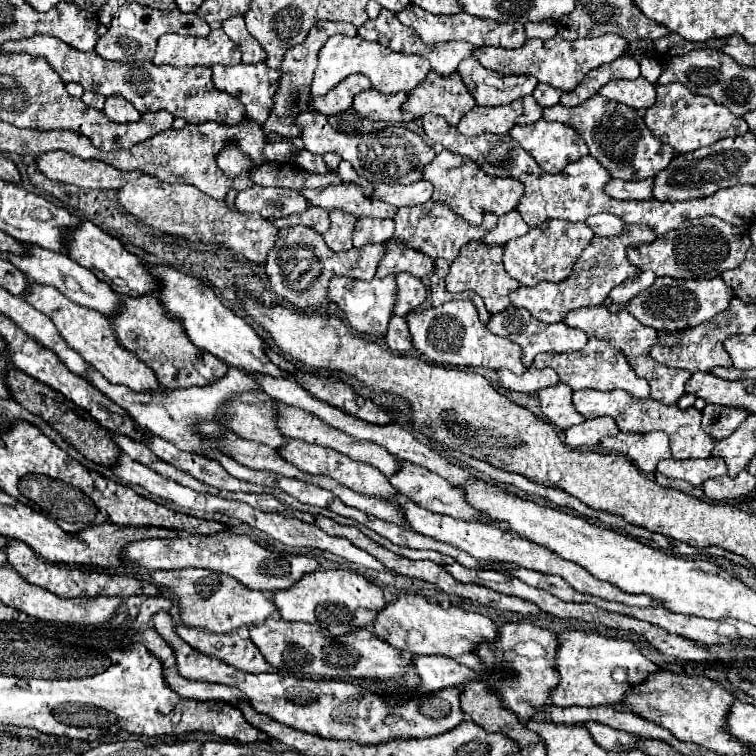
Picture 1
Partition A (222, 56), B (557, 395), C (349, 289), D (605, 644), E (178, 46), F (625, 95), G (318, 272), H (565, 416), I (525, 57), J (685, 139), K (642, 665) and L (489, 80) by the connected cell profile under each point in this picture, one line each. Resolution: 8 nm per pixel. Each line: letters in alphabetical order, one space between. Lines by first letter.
A E
B H
C
D K
F
G
I
J
L

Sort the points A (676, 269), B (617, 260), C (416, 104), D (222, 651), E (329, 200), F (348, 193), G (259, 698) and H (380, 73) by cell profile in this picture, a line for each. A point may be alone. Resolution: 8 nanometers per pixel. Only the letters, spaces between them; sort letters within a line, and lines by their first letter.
A
B
C
D
E F
G
H

